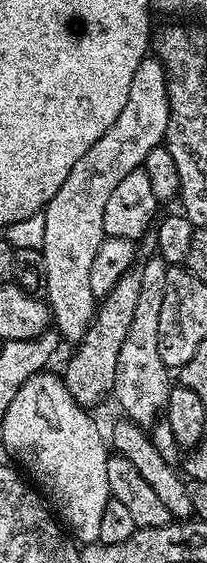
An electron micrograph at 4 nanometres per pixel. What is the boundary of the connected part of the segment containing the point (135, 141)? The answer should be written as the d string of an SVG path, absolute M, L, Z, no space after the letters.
M149 55L138 63L138 71L134 71L134 79L130 79L130 95L126 95L122 115L118 115L106 135L102 135L102 139L98 139L98 143L94 143L94 147L74 163L70 175L66 175L66 183L58 187L58 195L54 195L42 211L45 217L42 248L46 259L44 293L55 330L65 342L83 341L96 317L98 299L94 291L90 291L90 267L105 238L102 215L106 212L110 194L122 179L126 179L126 175L130 175L130 171L141 168L146 155L163 142L169 115L164 68L155 55Z

